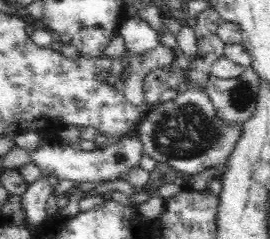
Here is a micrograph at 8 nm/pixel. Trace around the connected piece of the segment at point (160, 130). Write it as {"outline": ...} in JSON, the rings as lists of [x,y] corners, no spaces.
{"outline":[[[191,88],[173,100],[146,109],[135,136],[141,140],[144,154],[157,163],[167,163],[188,178],[205,168],[224,165],[239,140],[242,124],[223,123],[215,116],[205,88]]]}

